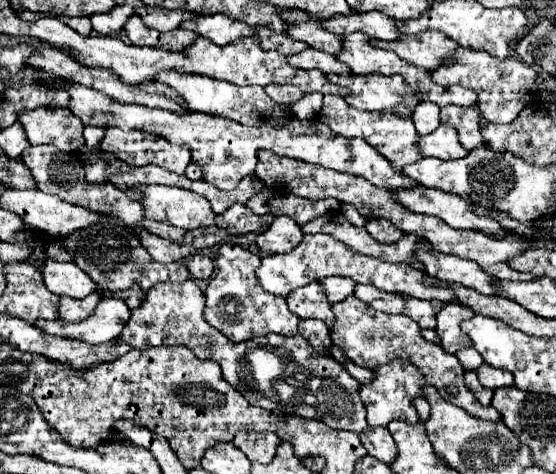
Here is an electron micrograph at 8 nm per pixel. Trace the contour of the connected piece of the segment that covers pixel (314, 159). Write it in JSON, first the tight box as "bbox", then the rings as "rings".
{"bbox":[68,83,418,191],"rings":[[[72,83],[68,87],[70,95],[70,111],[82,119],[84,125],[94,125],[94,127],[120,127],[124,131],[130,129],[140,129],[140,131],[152,131],[152,135],[160,135],[168,139],[174,145],[188,145],[192,151],[192,161],[202,167],[202,179],[206,183],[216,185],[222,191],[232,191],[240,183],[240,179],[254,175],[254,165],[256,165],[256,153],[260,149],[300,159],[306,163],[322,165],[334,171],[344,171],[352,175],[362,175],[376,187],[384,189],[412,189],[418,183],[408,179],[402,171],[392,169],[388,159],[384,159],[380,153],[376,153],[364,139],[344,139],[318,119],[292,119],[288,125],[282,129],[274,127],[246,127],[240,123],[234,123],[224,117],[214,117],[206,113],[190,113],[190,115],[176,115],[166,109],[150,109],[142,105],[122,105],[116,103],[100,91],[82,87]]]}

